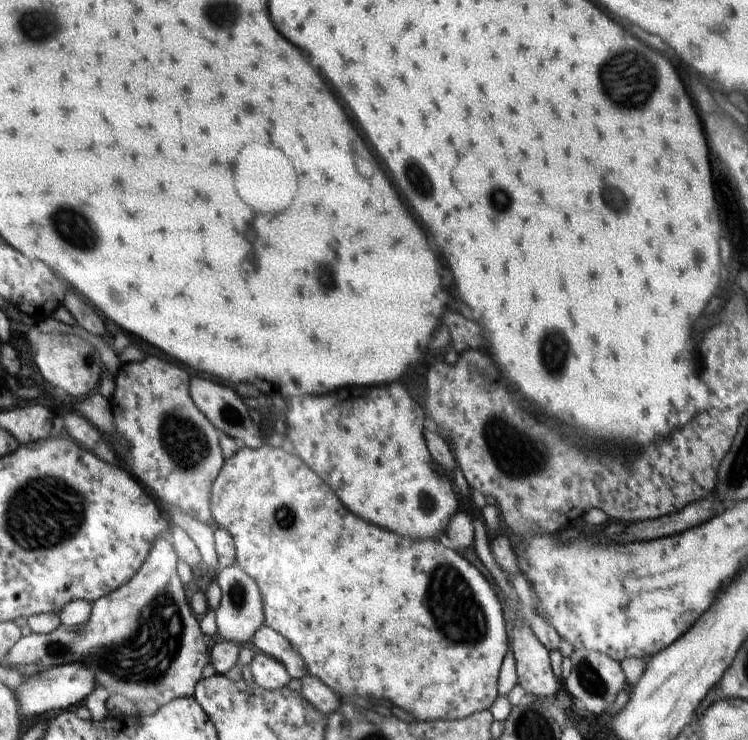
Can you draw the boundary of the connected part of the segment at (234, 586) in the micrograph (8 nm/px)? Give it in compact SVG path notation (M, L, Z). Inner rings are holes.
M237 564L222 569L217 575L216 582L221 588L220 604L214 611L218 634L224 638L224 641L238 646L250 642L254 634L265 625L262 596L256 582L248 574L244 574Z

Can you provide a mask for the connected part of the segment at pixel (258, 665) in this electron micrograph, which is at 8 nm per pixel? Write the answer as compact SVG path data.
M256 651L249 666L254 683L265 690L276 691L285 688L291 680L284 666L265 653Z

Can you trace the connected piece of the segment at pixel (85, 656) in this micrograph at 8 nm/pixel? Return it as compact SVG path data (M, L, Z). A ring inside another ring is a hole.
M158 536L158 538L152 542L152 548L150 548L150 552L148 552L146 560L144 560L144 564L142 564L142 568L140 568L140 570L138 570L138 572L136 572L136 574L134 574L134 576L132 576L132 578L130 578L124 586L120 586L120 588L113 590L110 594L107 594L106 596L103 596L91 603L92 614L90 614L88 622L74 626L62 625L48 634L30 633L26 636L22 635L18 639L18 642L16 642L16 644L12 647L10 653L6 656L6 661L8 661L9 664L37 664L41 667L44 666L46 669L68 663L79 663L93 673L96 688L101 686L102 688L105 688L110 695L124 696L124 698L134 705L137 705L140 701L154 701L162 707L175 699L193 697L196 684L202 679L202 671L204 667L210 663L210 652L206 647L206 642L204 641L205 634L202 632L199 625L200 619L193 612L189 604L189 591L178 576L177 564L178 556L174 548L170 546L170 542L168 542L164 536Z

